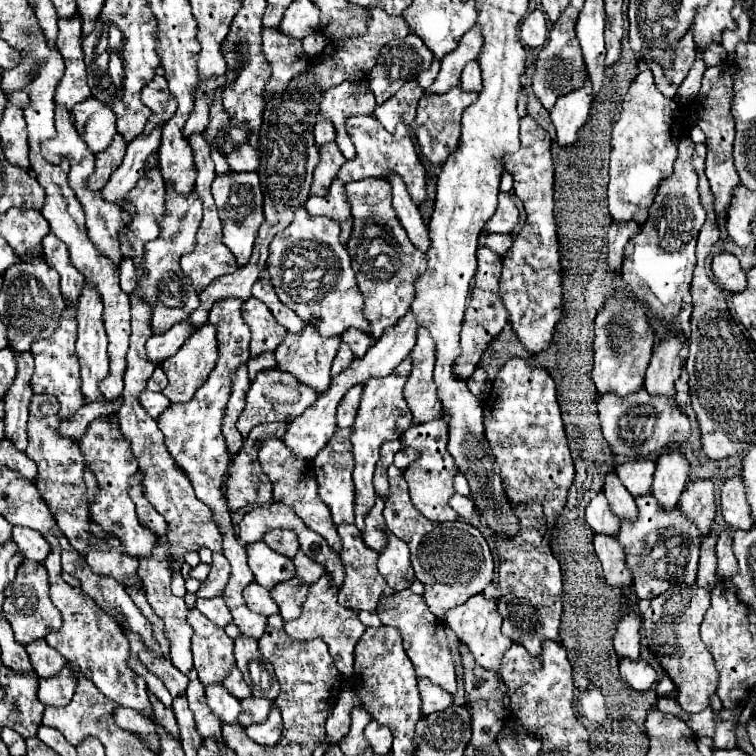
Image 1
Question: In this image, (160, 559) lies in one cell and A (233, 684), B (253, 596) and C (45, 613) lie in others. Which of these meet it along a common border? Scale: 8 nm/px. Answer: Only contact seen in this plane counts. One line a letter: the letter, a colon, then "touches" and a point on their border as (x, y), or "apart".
A: apart
B: apart
C: apart

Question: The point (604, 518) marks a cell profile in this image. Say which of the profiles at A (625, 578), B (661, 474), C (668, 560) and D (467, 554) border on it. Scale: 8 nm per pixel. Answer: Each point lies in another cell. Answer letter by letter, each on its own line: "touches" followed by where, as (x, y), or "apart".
A: touches (606, 534)
B: apart
C: touches (619, 528)
D: apart

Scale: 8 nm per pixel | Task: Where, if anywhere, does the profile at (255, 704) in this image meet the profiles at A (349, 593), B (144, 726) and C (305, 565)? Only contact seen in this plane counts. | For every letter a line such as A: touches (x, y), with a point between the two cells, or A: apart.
A: apart
B: apart
C: apart

